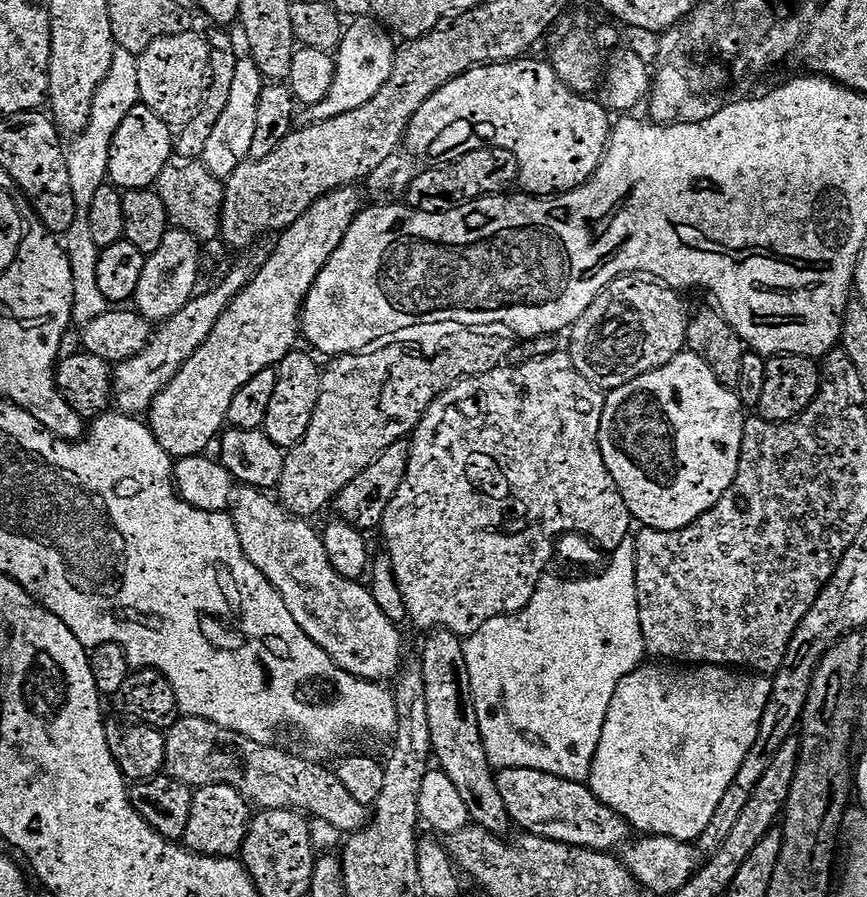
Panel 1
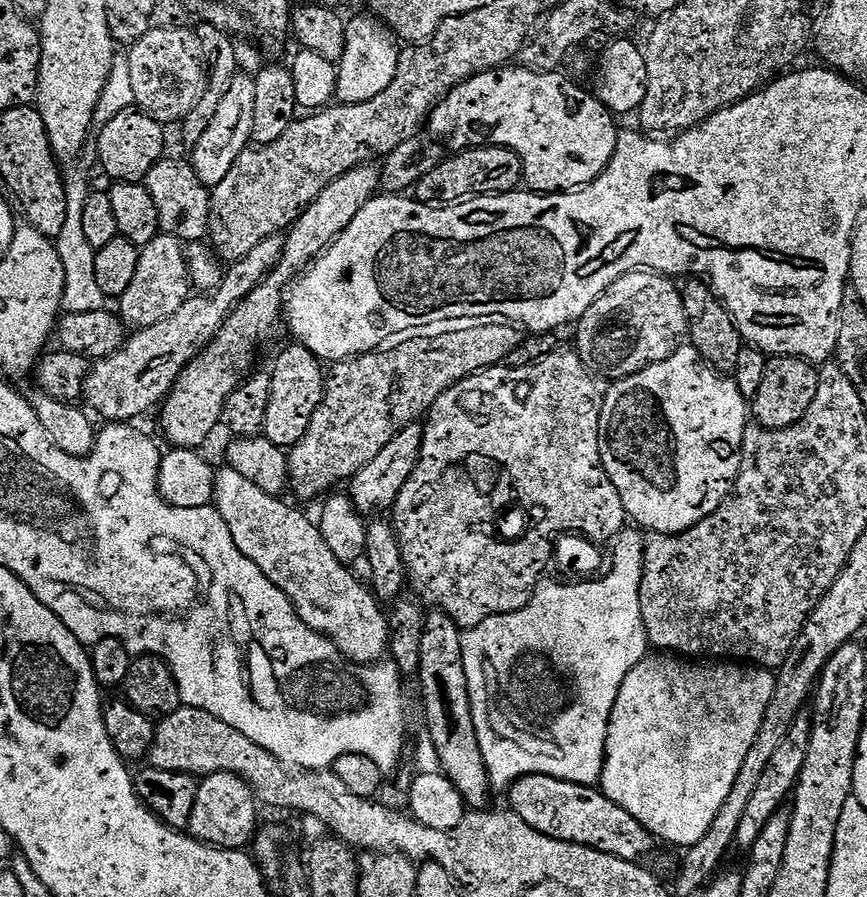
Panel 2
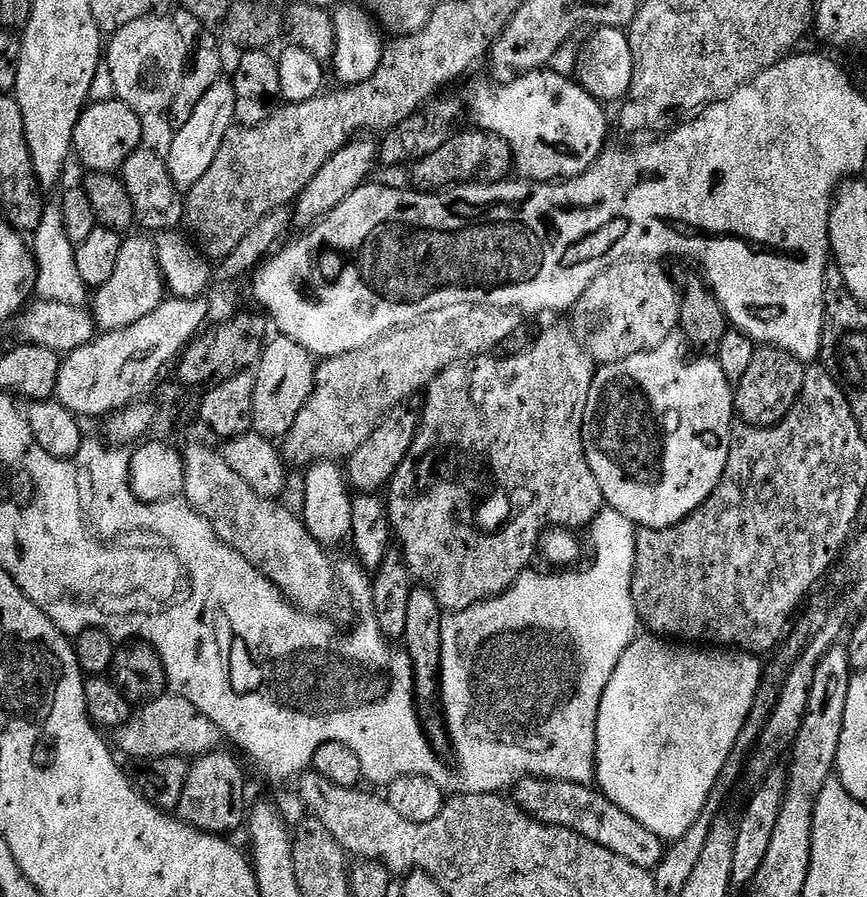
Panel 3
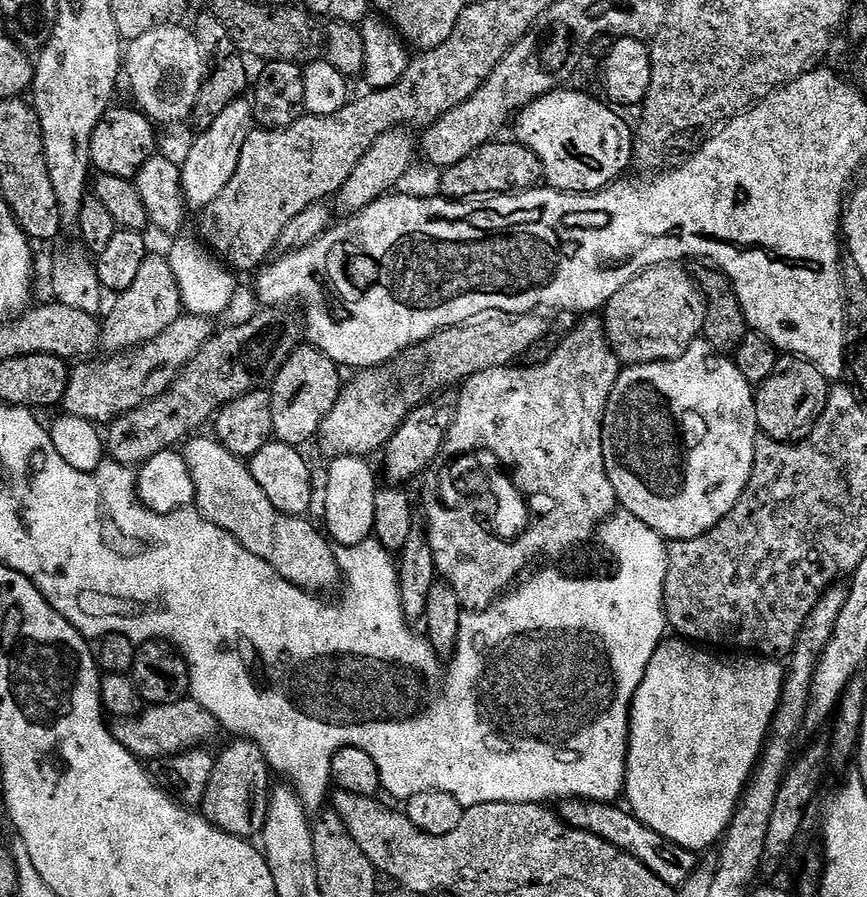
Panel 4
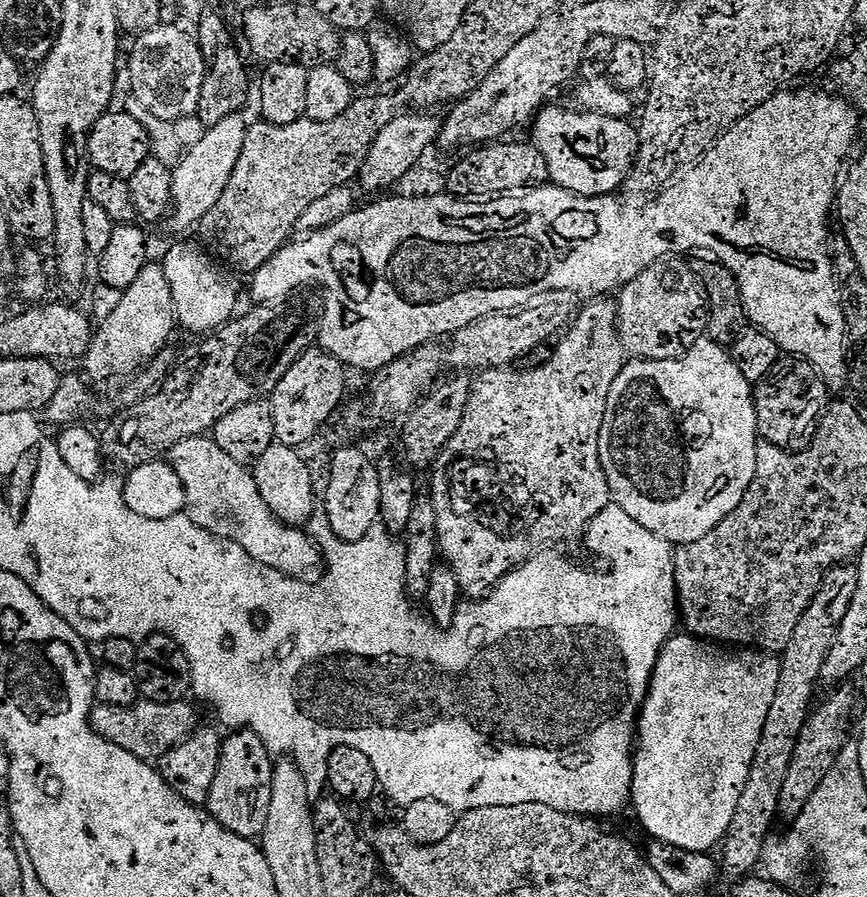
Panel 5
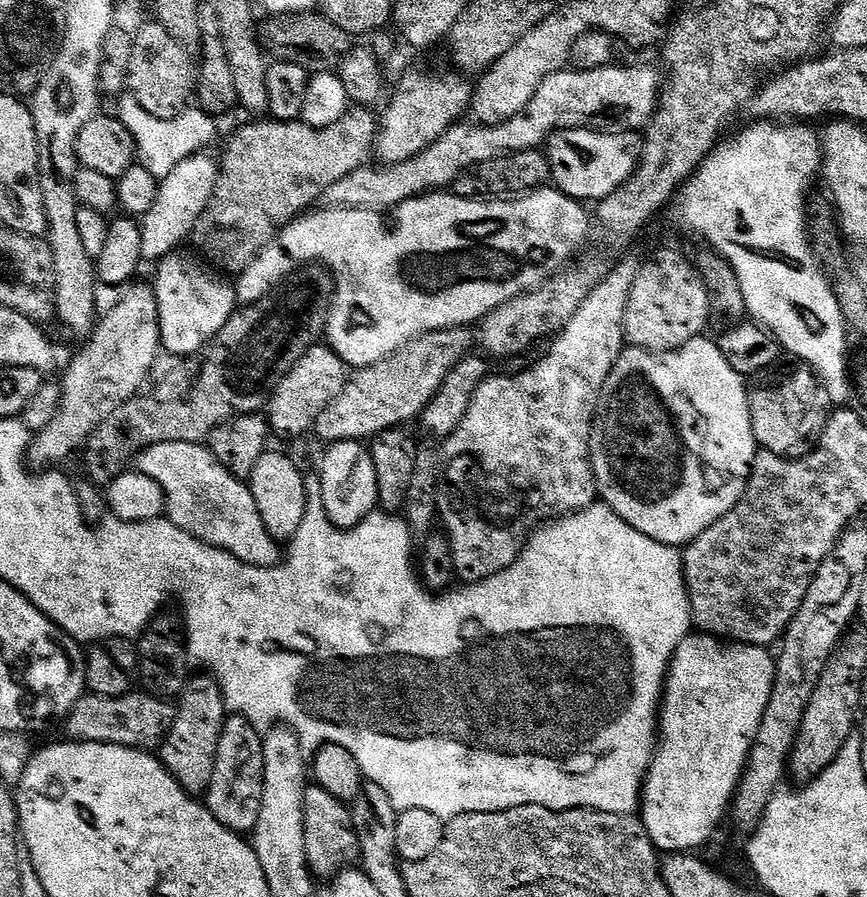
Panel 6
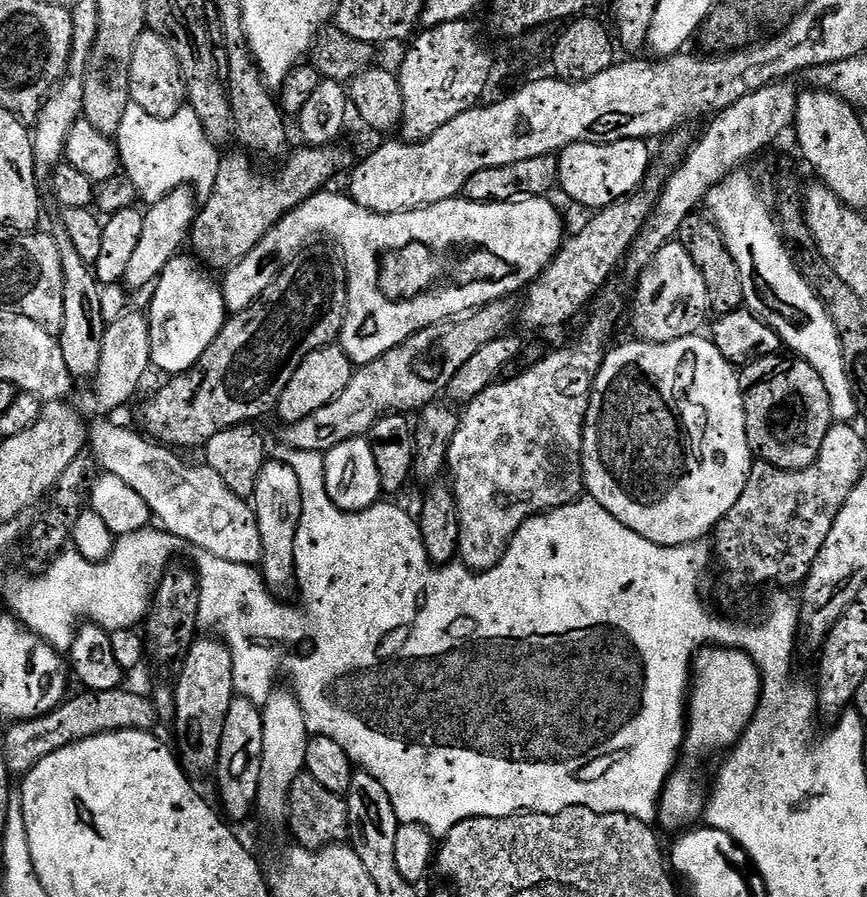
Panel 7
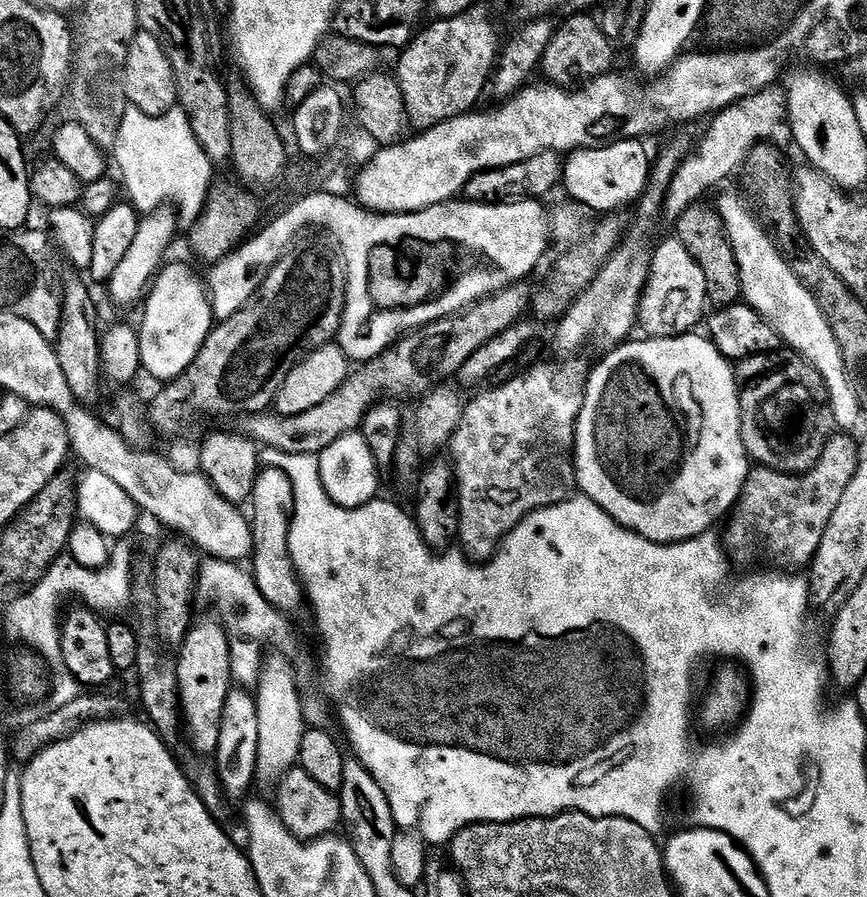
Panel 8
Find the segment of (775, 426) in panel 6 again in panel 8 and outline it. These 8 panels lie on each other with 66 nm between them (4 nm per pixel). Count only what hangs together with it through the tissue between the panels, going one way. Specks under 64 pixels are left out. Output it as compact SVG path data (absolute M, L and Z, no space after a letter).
M784 355L752 356L735 365L736 387L740 389L742 442L749 457L757 465L775 472L787 472L790 476L799 476L819 462L820 455L828 444L828 437L833 435L832 403L818 370L814 370L814 366L802 356Z

